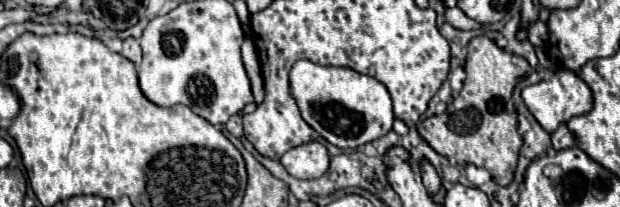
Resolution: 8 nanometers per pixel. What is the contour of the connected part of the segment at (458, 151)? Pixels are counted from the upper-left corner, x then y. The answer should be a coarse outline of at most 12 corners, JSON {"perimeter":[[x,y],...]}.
{"perimeter":[[469,41],[463,89],[417,131],[439,155],[513,181],[523,137],[511,95],[531,73]]}

